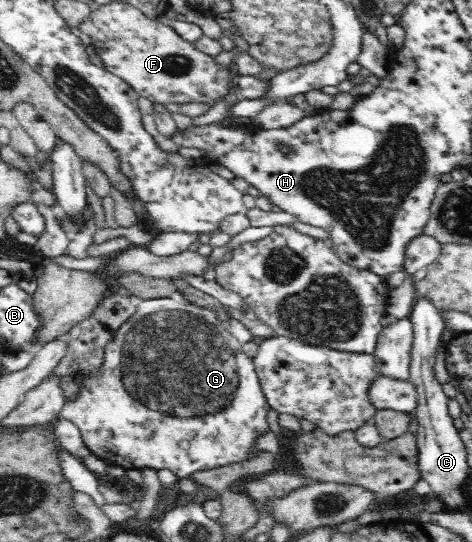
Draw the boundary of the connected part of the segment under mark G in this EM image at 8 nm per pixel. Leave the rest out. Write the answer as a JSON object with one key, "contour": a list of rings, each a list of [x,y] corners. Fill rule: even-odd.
{"contour":[[[180,297],[137,300],[135,313],[112,335],[111,341],[105,349],[104,363],[99,374],[83,381],[83,389],[79,389],[77,399],[65,402],[59,417],[72,421],[80,429],[83,441],[93,454],[105,461],[108,466],[118,465],[125,470],[169,469],[178,478],[185,479],[190,478],[197,471],[209,471],[216,467],[225,467],[225,465],[253,459],[258,453],[255,451],[257,441],[265,433],[271,431],[271,425],[267,419],[271,404],[267,402],[253,360],[245,354],[242,344],[228,332],[225,324],[226,321],[218,318],[217,311],[197,306]]]}

